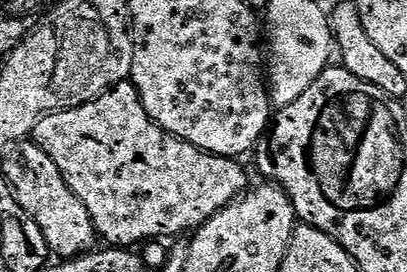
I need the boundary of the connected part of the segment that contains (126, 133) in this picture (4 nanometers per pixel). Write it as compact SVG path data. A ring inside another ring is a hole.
M129 80L88 104L45 114L36 124L32 138L40 149L52 156L68 188L72 188L84 208L88 208L97 237L114 248L134 248L137 242L146 244L151 240L169 240L173 234L189 235L247 189L246 174L238 163L241 161L210 154L167 134L148 116L138 90Z

